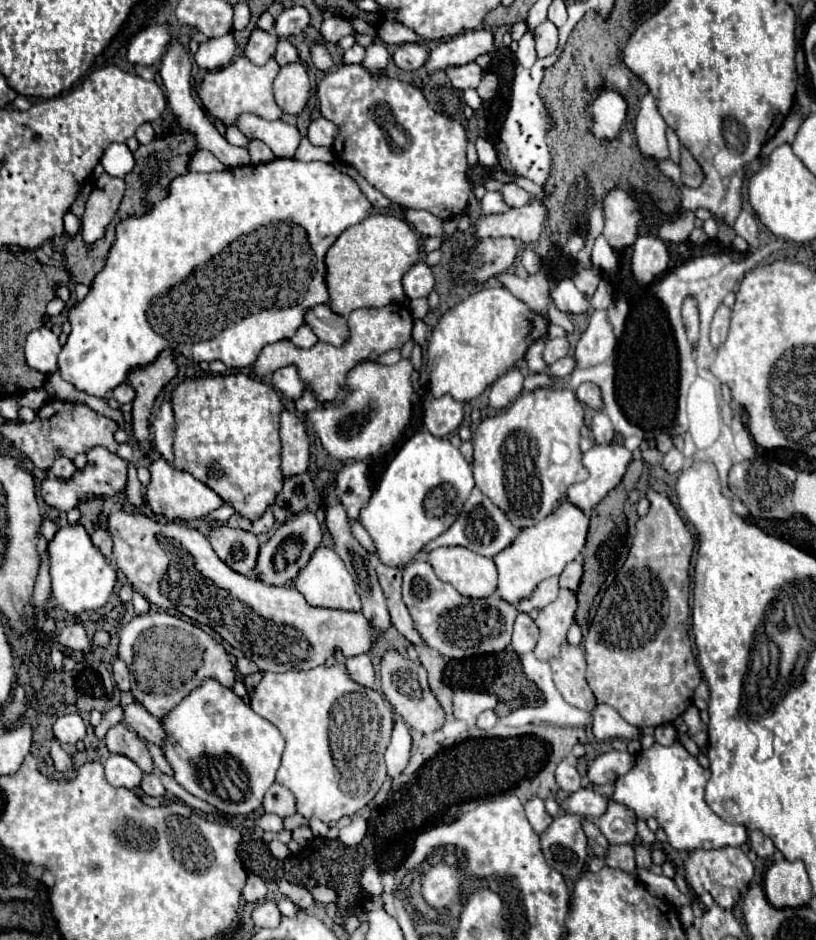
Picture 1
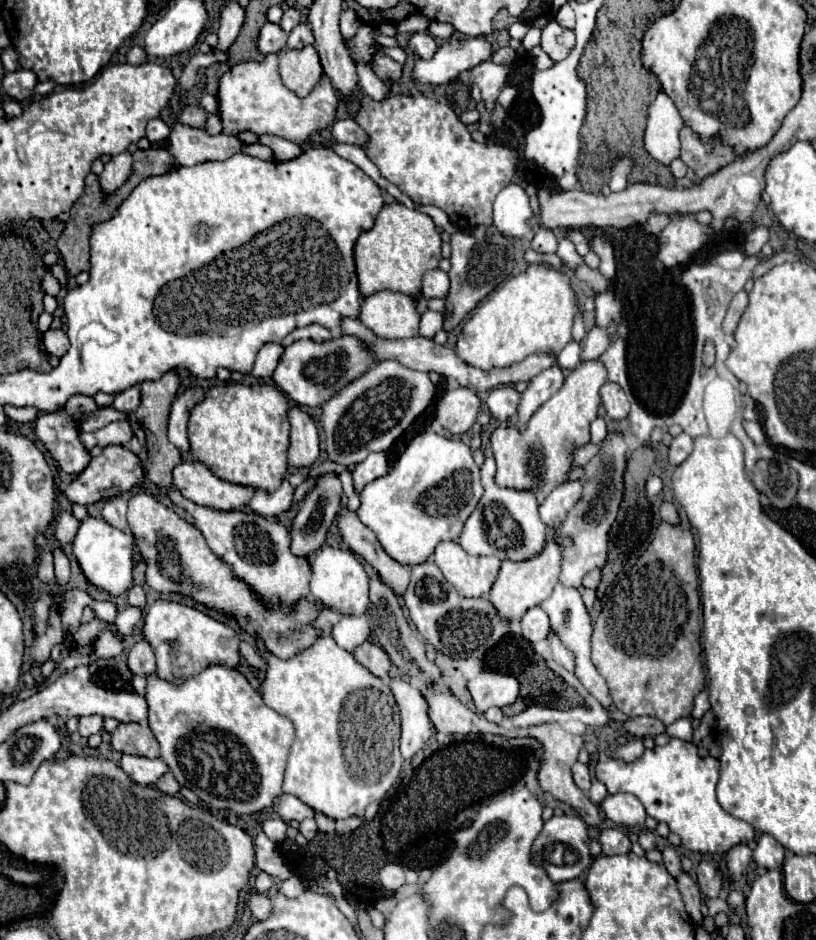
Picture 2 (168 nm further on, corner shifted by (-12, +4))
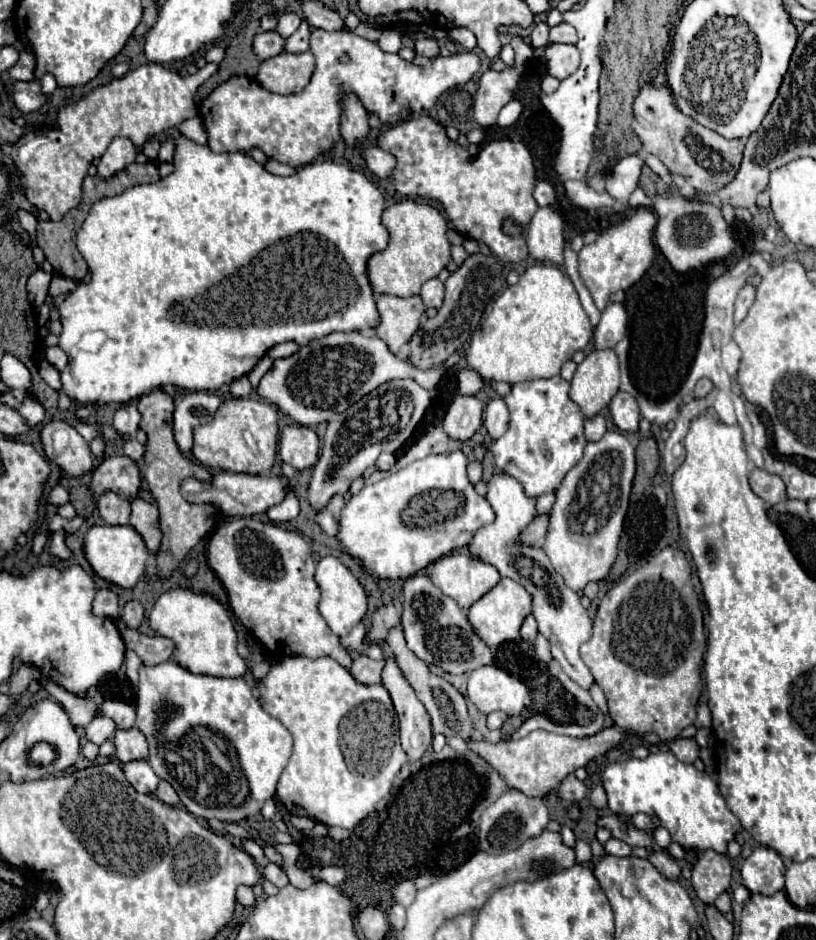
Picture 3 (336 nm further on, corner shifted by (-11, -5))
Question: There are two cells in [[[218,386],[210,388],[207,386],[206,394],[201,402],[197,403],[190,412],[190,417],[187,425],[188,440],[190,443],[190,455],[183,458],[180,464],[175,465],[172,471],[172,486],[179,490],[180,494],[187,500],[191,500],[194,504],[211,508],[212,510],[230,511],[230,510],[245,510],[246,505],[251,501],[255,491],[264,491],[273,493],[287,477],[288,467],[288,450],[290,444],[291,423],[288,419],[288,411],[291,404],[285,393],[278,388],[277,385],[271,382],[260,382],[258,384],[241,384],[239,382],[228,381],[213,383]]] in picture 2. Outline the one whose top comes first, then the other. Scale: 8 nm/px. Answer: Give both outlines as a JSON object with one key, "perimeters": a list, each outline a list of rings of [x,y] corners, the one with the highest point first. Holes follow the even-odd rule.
{"perimeters":[[[[228,381],[213,383],[218,386],[207,386],[206,394],[201,402],[197,403],[190,412],[187,425],[188,440],[190,443],[191,460],[201,462],[217,478],[247,486],[256,491],[273,493],[287,477],[288,450],[290,444],[291,423],[288,411],[291,404],[285,393],[271,382],[258,384],[241,384]]],[[[189,457],[173,468],[172,486],[194,504],[220,511],[245,510],[256,491],[217,478],[207,466]]]]}

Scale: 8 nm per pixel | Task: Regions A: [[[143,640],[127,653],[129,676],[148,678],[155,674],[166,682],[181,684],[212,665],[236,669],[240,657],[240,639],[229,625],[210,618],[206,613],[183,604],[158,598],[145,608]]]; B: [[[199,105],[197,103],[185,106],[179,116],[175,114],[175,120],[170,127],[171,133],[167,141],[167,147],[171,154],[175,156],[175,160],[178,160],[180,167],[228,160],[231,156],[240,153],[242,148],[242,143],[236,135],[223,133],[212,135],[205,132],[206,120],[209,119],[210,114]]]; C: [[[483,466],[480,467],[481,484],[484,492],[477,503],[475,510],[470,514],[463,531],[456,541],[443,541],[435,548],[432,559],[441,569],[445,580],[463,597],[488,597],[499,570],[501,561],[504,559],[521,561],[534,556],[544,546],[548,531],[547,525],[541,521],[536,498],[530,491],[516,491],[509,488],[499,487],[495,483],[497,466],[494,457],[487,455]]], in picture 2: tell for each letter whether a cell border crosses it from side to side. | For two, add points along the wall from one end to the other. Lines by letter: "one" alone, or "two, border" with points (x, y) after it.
A: two, border (144, 638), (154, 655), (154, 672)
B: two, border (179, 116), (184, 123), (204, 129)
C: two, border (456, 540), (469, 553), (474, 555), (495, 555), (500, 561)

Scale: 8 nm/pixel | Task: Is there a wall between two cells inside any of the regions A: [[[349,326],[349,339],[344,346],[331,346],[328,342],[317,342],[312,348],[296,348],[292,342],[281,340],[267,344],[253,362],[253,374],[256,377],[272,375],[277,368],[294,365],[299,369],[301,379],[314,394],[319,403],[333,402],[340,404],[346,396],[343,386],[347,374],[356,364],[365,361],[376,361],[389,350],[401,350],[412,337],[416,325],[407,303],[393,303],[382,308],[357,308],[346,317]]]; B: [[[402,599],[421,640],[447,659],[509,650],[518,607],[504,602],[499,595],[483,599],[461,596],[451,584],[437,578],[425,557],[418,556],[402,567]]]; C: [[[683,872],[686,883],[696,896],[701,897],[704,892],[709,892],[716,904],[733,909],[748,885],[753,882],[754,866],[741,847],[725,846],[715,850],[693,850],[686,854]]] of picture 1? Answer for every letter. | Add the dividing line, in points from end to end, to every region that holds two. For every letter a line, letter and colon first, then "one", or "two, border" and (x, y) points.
A: one
B: one
C: one

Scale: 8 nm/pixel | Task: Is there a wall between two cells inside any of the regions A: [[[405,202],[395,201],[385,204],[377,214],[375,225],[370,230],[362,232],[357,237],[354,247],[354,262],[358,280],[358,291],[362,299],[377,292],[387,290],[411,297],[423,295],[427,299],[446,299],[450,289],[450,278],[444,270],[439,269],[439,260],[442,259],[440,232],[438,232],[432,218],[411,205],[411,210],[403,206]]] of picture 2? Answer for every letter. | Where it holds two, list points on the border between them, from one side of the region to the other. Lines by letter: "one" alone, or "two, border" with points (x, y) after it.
A: two, border (438, 267), (428, 269), (422, 275), (421, 294)

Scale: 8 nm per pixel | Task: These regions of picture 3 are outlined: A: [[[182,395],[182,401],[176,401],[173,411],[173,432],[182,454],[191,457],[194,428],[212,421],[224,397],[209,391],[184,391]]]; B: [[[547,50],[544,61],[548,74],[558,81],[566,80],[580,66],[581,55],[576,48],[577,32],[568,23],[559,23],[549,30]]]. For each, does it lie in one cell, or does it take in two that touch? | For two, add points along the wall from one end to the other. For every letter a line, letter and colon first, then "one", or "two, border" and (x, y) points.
A: one
B: two, border (548, 45), (550, 43), (565, 43), (575, 46)

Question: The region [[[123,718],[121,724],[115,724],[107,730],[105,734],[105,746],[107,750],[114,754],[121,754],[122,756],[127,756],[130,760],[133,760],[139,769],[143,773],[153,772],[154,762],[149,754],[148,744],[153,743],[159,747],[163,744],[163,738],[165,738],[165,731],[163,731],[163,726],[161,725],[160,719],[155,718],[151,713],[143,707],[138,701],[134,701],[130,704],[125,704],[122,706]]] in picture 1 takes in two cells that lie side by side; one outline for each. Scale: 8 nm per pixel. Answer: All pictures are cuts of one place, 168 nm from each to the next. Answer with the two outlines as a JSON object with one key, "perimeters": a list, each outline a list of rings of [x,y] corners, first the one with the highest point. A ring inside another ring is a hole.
{"perimeters":[[[[138,701],[122,706],[123,718],[122,723],[127,726],[127,729],[136,732],[146,740],[146,743],[153,743],[159,747],[163,744],[165,738],[165,731],[161,725],[160,719],[155,718],[151,713],[143,707]]],[[[125,724],[111,726],[104,737],[105,746],[109,752],[127,756],[139,766],[143,773],[150,773],[155,770],[146,740],[142,740],[136,732],[127,729]]]]}

